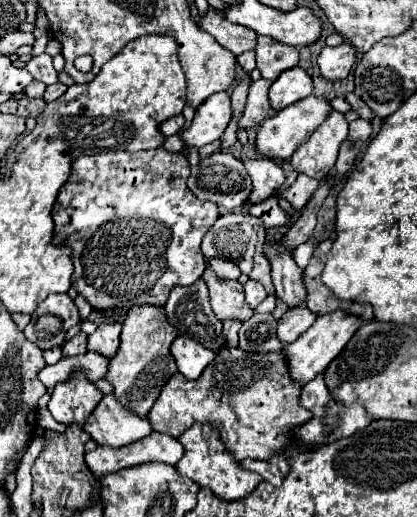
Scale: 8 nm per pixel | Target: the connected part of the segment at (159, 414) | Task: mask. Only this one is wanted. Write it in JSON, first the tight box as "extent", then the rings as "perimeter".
{"extent":[149,348,311,462],"perimeter":[[[239,348],[217,352],[215,360],[197,380],[187,380],[175,372],[149,412],[155,432],[179,438],[195,422],[213,424],[221,442],[239,462],[243,458],[267,460],[281,448],[289,448],[287,432],[311,418],[311,412],[299,406],[299,384],[293,384],[281,352],[249,354]]]}

